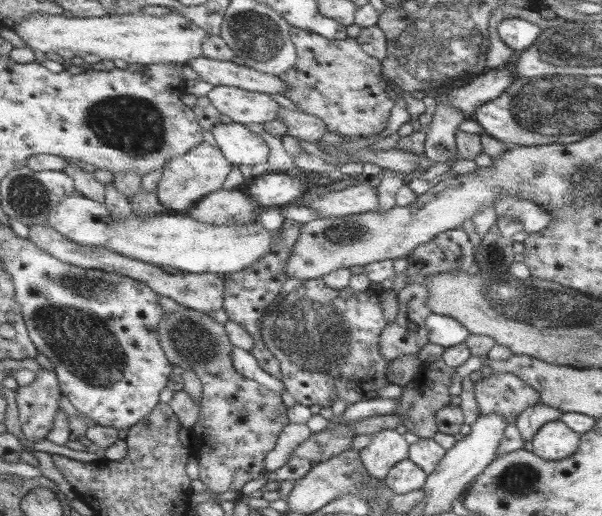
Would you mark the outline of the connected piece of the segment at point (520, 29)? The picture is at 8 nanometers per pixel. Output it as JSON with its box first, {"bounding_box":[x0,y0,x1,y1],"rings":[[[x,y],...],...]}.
{"bounding_box":[497,18,542,54],"rings":[[[522,18],[503,19],[497,27],[500,39],[517,54],[536,43],[542,27]]]}

